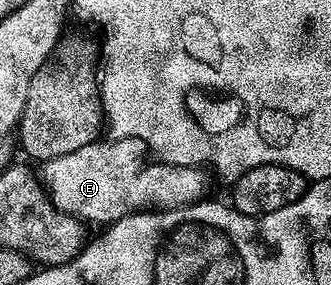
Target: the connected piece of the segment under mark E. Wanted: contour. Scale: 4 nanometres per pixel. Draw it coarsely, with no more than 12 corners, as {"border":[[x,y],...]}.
{"border":[[111,138],[41,164],[65,215],[109,225],[203,198],[199,168]]}

